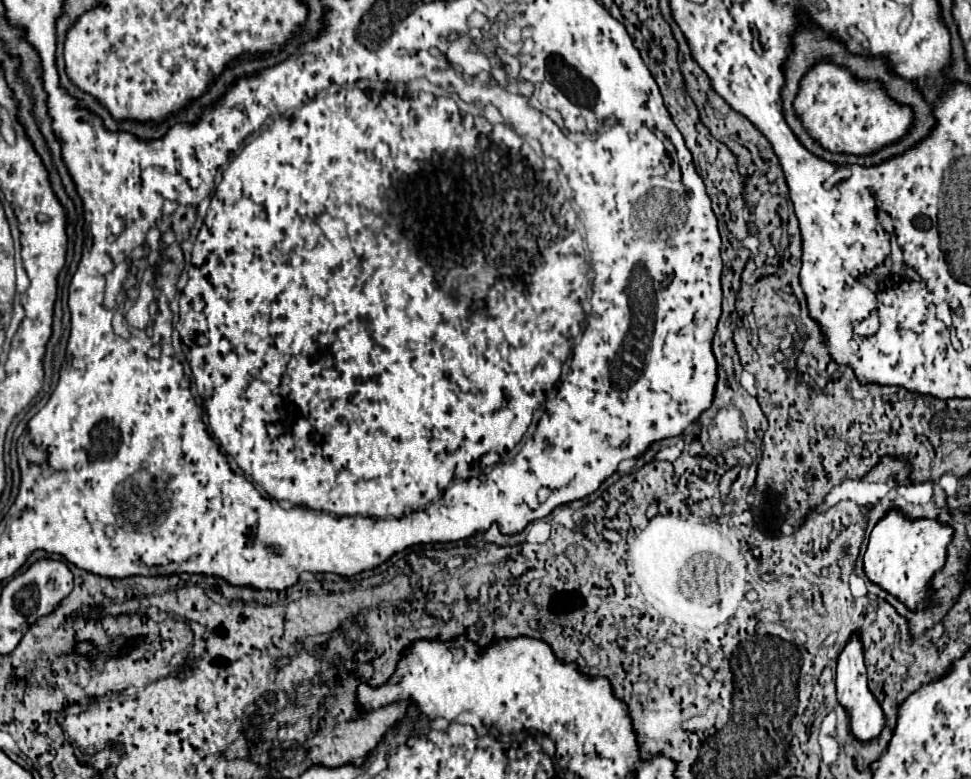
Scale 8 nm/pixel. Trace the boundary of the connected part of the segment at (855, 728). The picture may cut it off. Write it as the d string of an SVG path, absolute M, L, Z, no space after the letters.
M853 635L849 639L849 643L845 645L845 649L841 651L841 655L837 659L837 699L839 699L839 705L849 715L849 729L857 741L873 741L881 735L881 731L885 727L885 713L883 713L879 701L873 697L873 693L867 687L863 647L861 647L861 641L857 635Z

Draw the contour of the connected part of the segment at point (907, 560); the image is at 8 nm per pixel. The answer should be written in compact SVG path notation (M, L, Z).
M889 509L869 535L867 551L863 555L863 571L871 583L895 595L909 611L927 609L933 595L931 579L945 567L947 547L953 535L955 529L939 519L911 519L899 509Z

